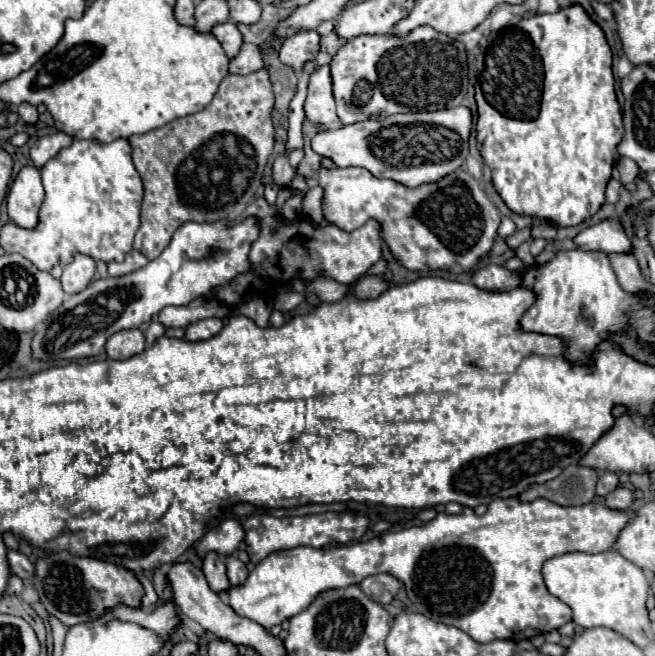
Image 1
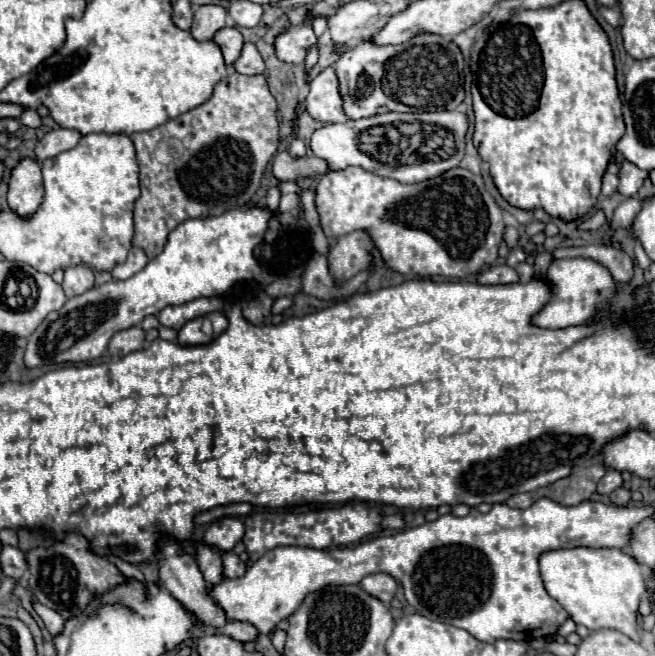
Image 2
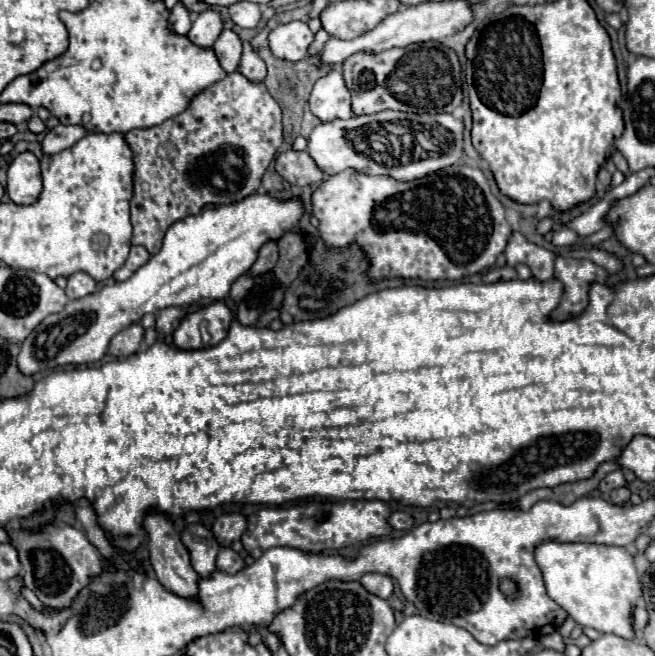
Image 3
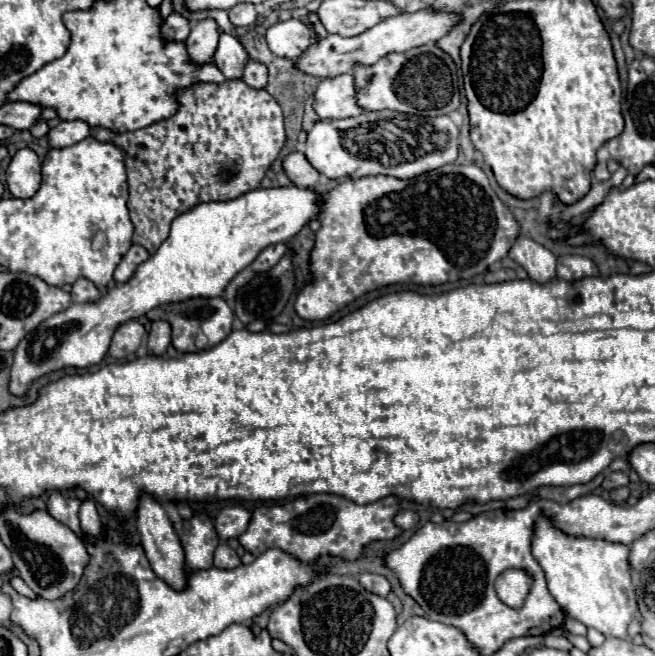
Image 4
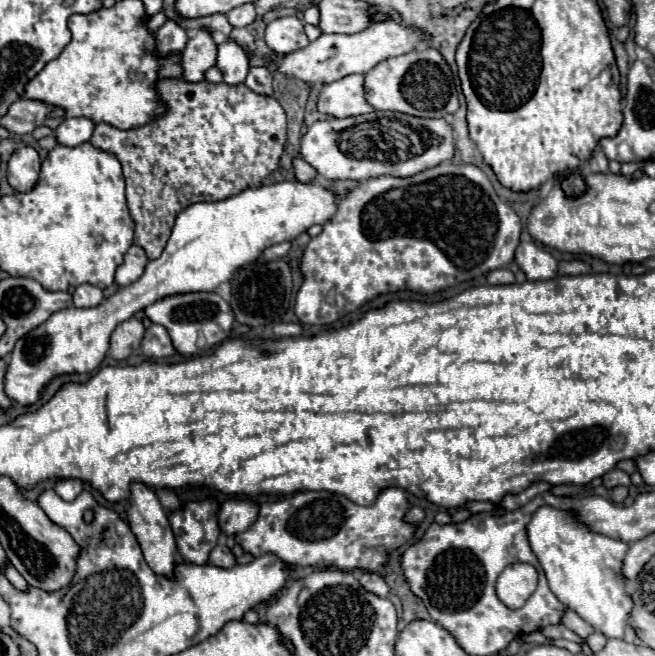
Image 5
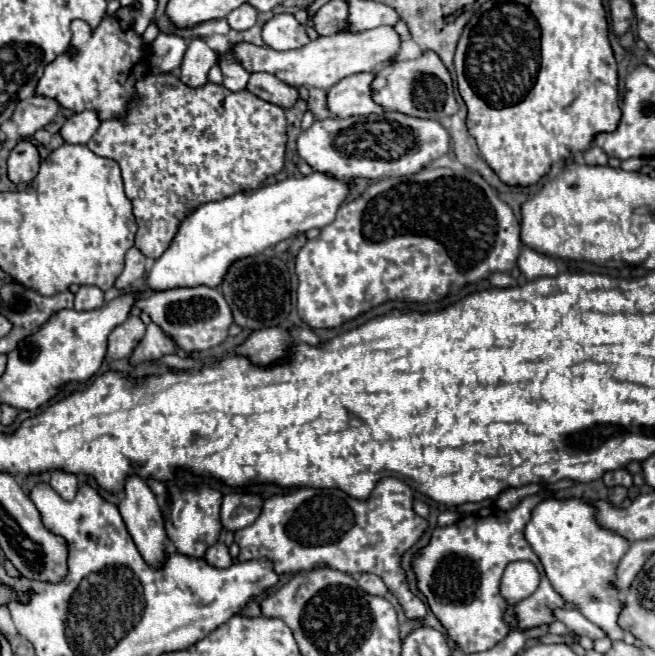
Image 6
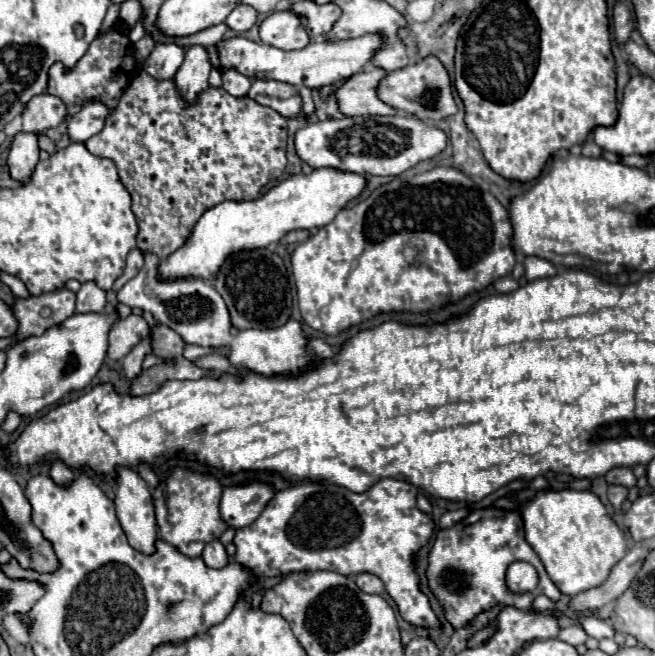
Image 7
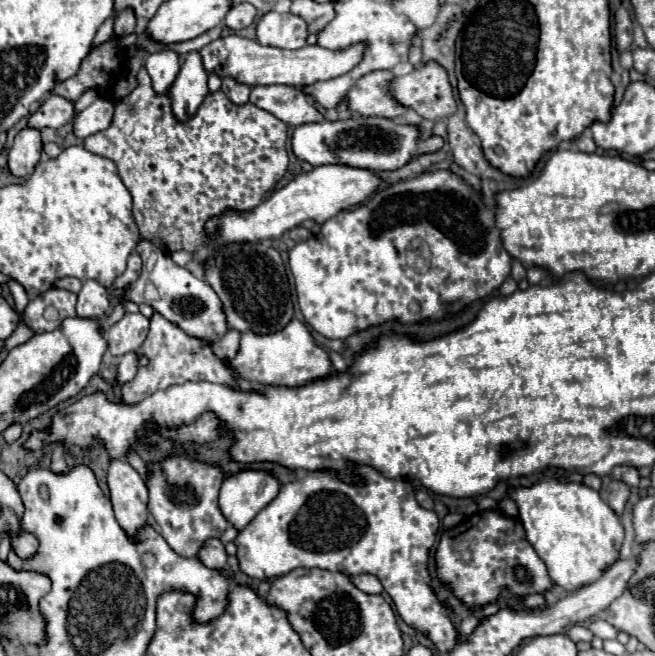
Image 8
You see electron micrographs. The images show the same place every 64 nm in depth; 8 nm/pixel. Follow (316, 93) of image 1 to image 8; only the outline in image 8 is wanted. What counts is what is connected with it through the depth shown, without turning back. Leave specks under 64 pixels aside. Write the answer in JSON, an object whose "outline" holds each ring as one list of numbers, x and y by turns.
{"outline":[[390,70,370,72,362,76,348,92,348,108,358,112,360,116,380,116,396,120,408,112,406,106,396,102,396,98,388,92,394,74]]}

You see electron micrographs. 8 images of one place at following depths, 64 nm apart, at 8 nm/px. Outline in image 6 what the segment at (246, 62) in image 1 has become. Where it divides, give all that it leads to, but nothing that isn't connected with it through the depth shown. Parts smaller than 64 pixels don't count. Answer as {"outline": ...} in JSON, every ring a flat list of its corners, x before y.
{"outline":[[266,72,250,74,248,92,258,96,260,100,276,104,284,110,292,108,298,102,298,90,296,88,292,88,290,84,284,84,282,80,278,80,272,74,266,74]]}

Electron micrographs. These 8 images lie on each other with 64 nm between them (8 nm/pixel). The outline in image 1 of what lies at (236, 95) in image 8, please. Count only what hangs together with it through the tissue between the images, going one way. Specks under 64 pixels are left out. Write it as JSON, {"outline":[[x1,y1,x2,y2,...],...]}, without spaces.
{"outline":[[232,22,218,24,216,28,212,28,212,34,218,38,218,42,222,44,222,48,224,48,224,52,226,52,228,58,234,58,240,52,242,34,236,28,236,24,232,24]]}

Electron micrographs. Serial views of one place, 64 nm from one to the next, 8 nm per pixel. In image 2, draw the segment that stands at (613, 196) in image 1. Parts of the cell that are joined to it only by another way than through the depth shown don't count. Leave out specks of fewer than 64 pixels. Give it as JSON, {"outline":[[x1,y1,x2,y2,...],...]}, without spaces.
{"outline":[[606,172,602,178,602,196,612,196,616,192,616,186,618,186,618,176]]}

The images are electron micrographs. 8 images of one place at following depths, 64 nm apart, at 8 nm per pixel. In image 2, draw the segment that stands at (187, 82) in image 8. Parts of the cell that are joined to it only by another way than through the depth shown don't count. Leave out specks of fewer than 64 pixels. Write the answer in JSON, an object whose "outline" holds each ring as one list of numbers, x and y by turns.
{"outline":[[200,6,194,14,190,34,200,40,212,40,214,34,226,26,226,10,222,6]]}

